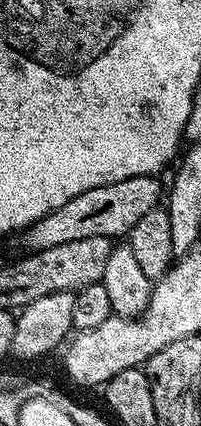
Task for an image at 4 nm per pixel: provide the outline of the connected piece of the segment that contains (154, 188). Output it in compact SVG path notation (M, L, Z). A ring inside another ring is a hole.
M155 176L125 178L121 182L85 190L85 194L77 194L77 198L69 198L65 206L57 206L57 210L45 214L45 218L22 229L21 237L23 236L23 244L27 247L24 249L28 253L33 253L49 250L49 246L77 242L81 238L126 237L131 228L137 226L137 222L141 222L143 215L149 214L149 210L160 207L165 188L162 188L157 181Z

